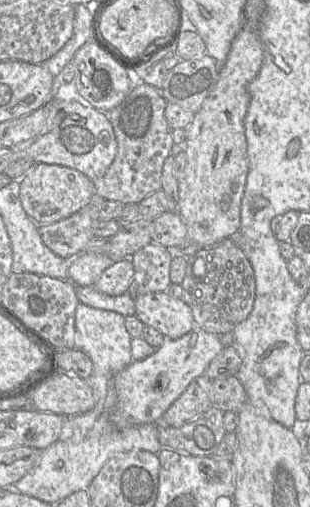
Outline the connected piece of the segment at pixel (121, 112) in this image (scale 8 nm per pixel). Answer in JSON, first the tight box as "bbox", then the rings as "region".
{"bbox":[91,73,173,204],"region":[[[131,73],[134,87],[124,100],[107,112],[118,143],[116,156],[103,176],[91,180],[100,197],[124,204],[139,204],[148,195],[162,188],[164,161],[173,146],[172,131],[165,118],[167,101],[157,88],[144,83]]]}

